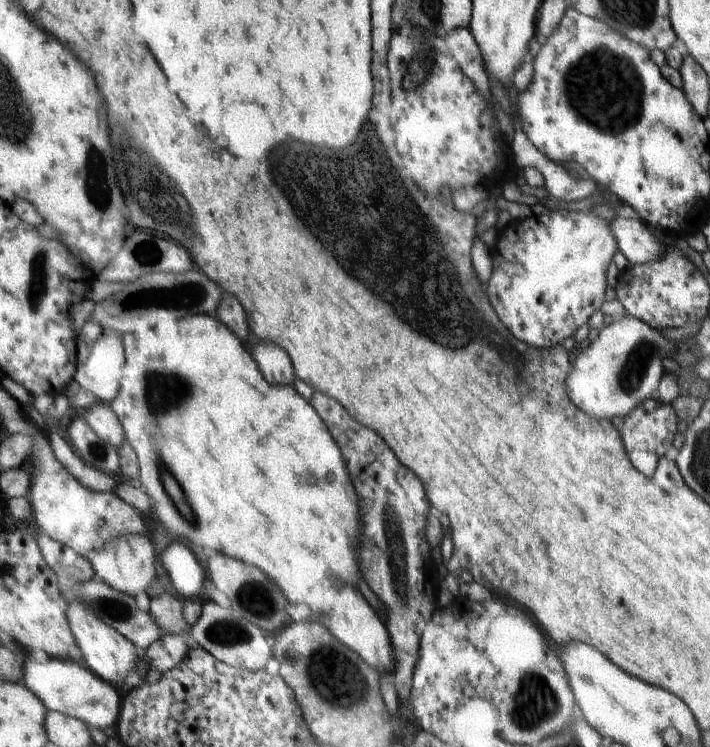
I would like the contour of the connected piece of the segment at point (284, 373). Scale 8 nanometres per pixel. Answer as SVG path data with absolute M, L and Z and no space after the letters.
M258 342L252 346L251 356L268 382L282 386L294 382L294 370L290 358L280 346Z

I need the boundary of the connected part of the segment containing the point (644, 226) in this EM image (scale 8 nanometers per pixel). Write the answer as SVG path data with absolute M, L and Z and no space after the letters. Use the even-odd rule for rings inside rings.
M617 216L610 220L610 230L612 230L612 238L616 240L617 250L624 254L629 265L648 264L666 254L667 246L656 238L656 234L645 221Z

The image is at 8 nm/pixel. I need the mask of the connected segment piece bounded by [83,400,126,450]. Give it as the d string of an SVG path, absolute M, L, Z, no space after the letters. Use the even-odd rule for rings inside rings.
M96 401L92 408L84 411L83 418L88 426L102 439L108 442L114 450L118 450L124 442L126 436L120 424L120 420L114 412L110 404Z

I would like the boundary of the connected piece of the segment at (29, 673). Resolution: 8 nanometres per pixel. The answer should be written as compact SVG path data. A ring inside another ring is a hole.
M26 657L24 660L24 686L32 690L47 710L58 711L81 720L88 727L101 730L114 728L118 722L121 702L111 683L102 680L94 673L68 659L49 658L48 662L36 662Z

